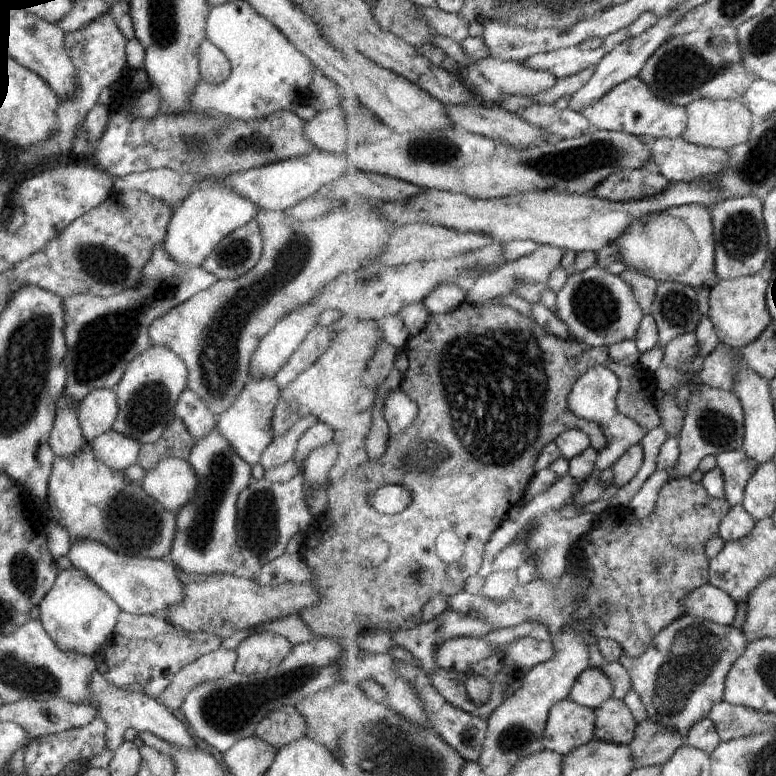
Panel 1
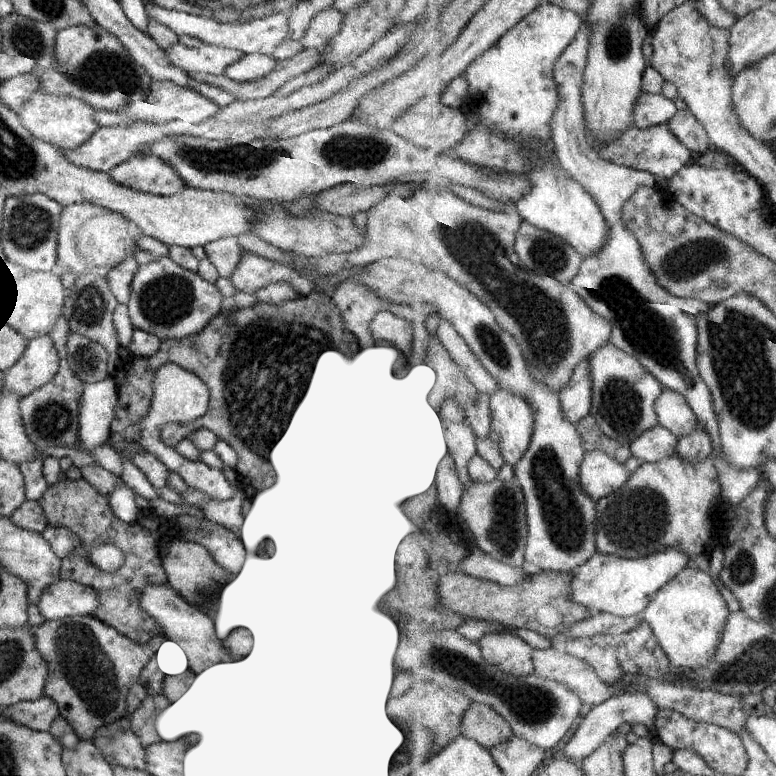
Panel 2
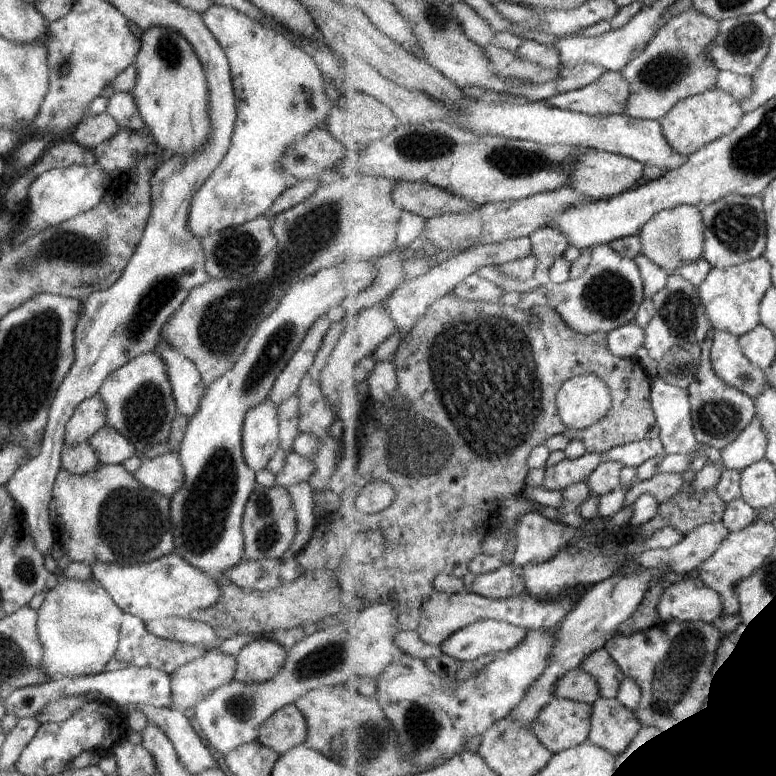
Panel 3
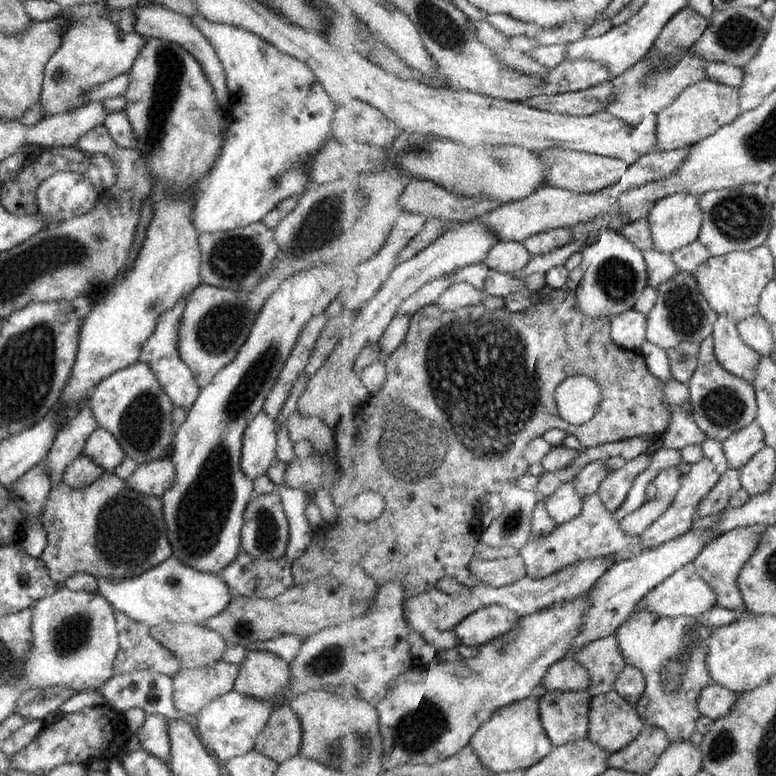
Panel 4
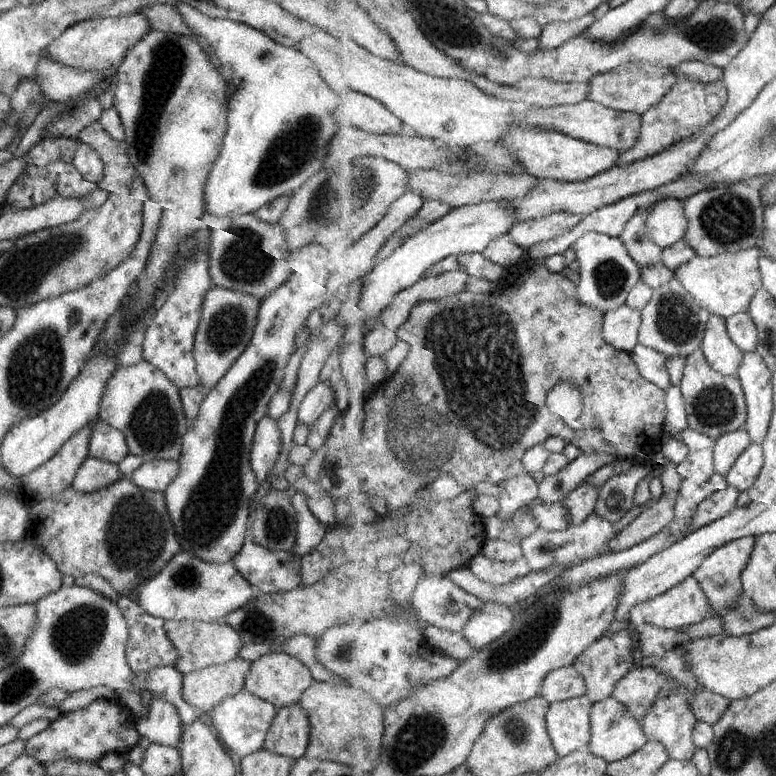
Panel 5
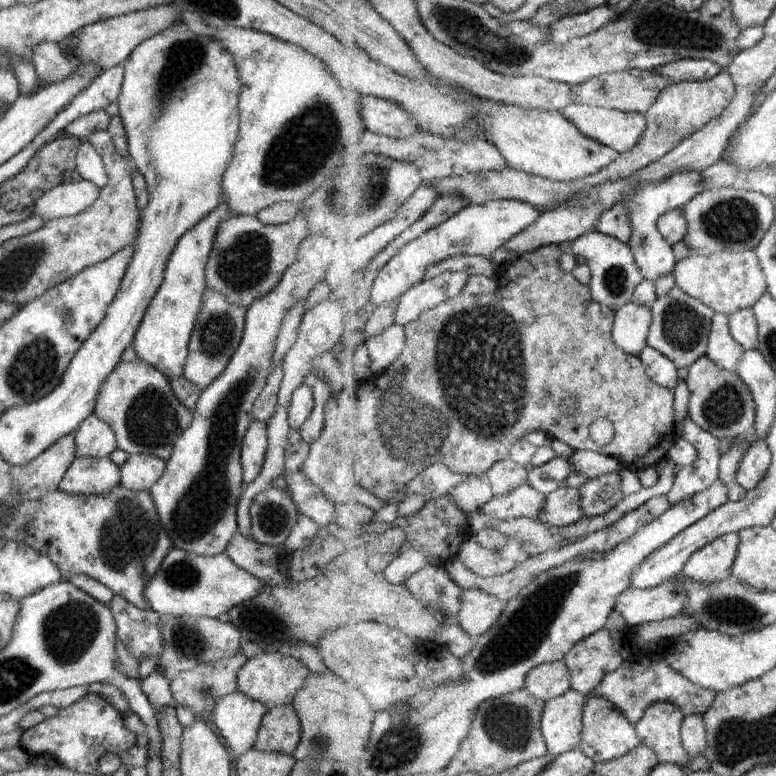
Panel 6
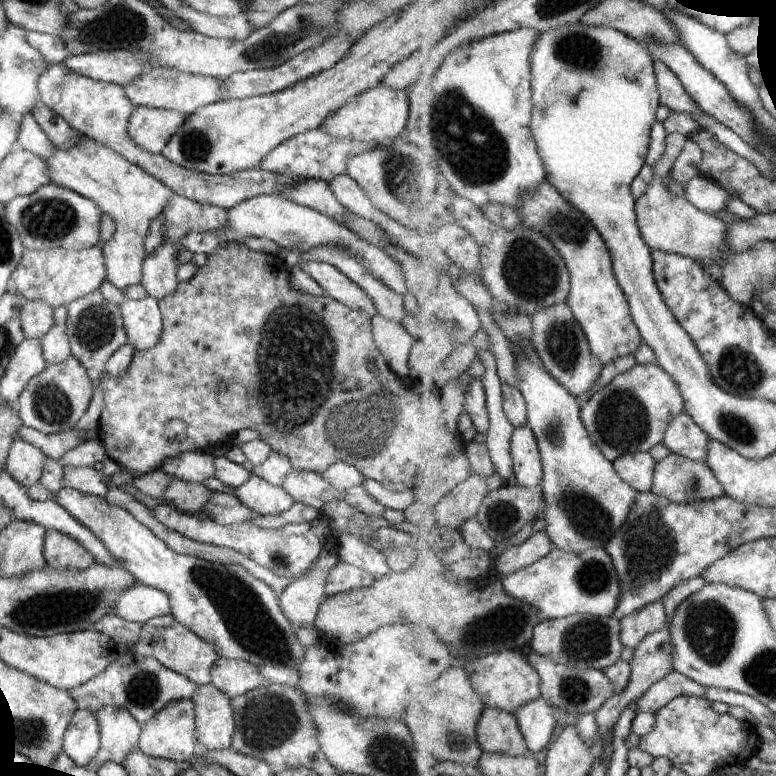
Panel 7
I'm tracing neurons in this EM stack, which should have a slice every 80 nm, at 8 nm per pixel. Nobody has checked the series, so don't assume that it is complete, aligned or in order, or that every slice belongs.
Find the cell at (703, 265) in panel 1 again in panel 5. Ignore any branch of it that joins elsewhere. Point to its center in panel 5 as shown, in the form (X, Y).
(668, 221)

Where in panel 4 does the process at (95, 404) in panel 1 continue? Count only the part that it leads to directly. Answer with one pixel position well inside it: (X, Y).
(67, 447)

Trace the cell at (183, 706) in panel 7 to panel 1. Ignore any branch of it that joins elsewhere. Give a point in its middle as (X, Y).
(615, 723)

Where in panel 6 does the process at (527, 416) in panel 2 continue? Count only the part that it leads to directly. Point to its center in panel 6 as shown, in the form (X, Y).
(254, 445)

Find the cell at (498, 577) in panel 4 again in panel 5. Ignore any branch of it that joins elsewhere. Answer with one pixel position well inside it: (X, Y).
(496, 573)

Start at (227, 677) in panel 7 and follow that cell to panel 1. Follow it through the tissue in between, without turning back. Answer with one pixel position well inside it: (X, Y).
(592, 689)

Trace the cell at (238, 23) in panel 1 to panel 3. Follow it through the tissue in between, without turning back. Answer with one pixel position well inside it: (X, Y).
(279, 94)

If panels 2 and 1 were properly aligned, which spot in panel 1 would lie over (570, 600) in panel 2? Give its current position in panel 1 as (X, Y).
(197, 603)

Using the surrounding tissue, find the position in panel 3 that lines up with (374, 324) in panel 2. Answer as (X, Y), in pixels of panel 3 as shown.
(393, 327)

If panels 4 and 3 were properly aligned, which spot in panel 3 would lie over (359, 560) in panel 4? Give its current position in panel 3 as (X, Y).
(362, 553)

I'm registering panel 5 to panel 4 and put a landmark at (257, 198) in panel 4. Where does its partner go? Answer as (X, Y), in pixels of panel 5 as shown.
(253, 188)

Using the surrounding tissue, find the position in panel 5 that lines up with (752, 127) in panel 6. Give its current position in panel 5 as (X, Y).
(745, 124)

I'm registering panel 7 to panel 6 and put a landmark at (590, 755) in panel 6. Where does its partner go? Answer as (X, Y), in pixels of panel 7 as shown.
(185, 755)

